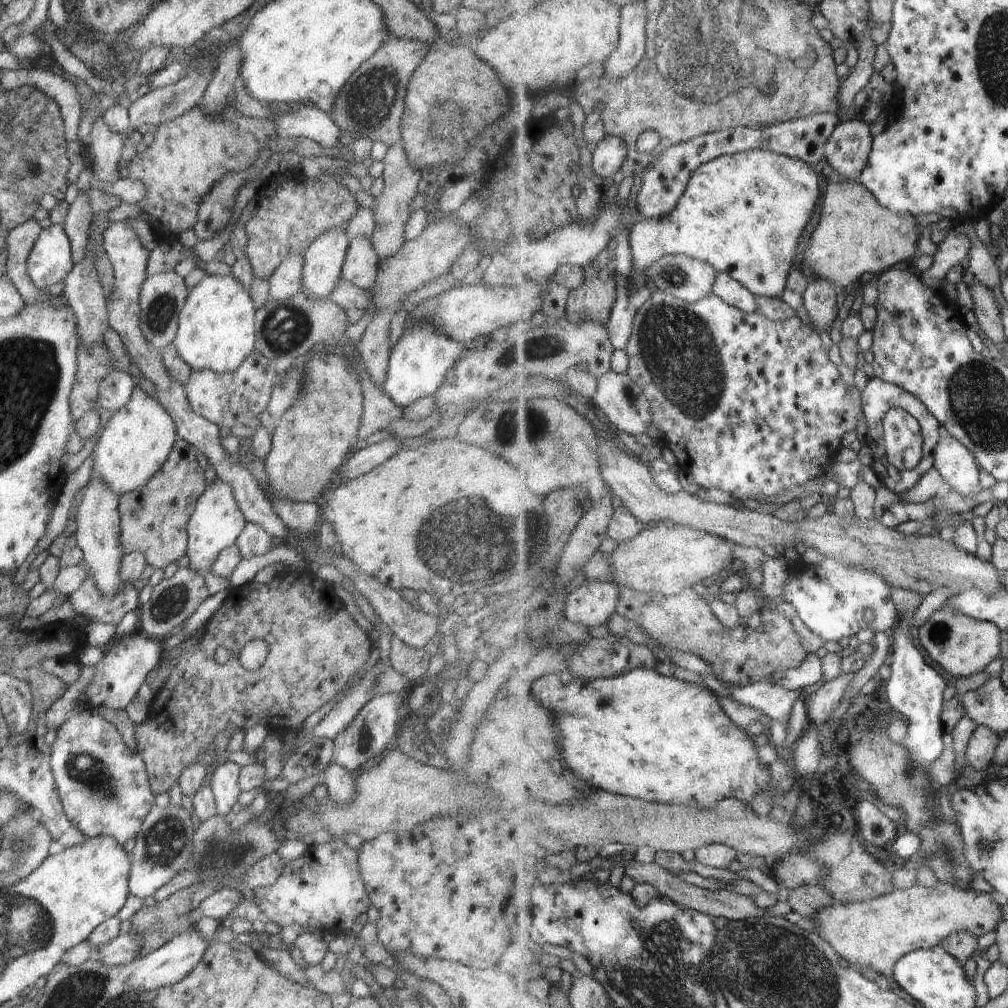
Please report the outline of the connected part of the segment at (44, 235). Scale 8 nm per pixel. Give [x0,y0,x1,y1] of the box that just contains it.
[27,225,73,289]

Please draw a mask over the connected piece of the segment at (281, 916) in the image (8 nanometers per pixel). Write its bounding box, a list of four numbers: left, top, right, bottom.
[252,839,371,934]

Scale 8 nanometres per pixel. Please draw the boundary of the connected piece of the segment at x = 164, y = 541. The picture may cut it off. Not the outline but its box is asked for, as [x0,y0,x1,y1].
[119,437,207,570]

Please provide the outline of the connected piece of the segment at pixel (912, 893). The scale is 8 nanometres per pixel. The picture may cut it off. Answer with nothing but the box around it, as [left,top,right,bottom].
[812,882,1003,981]

